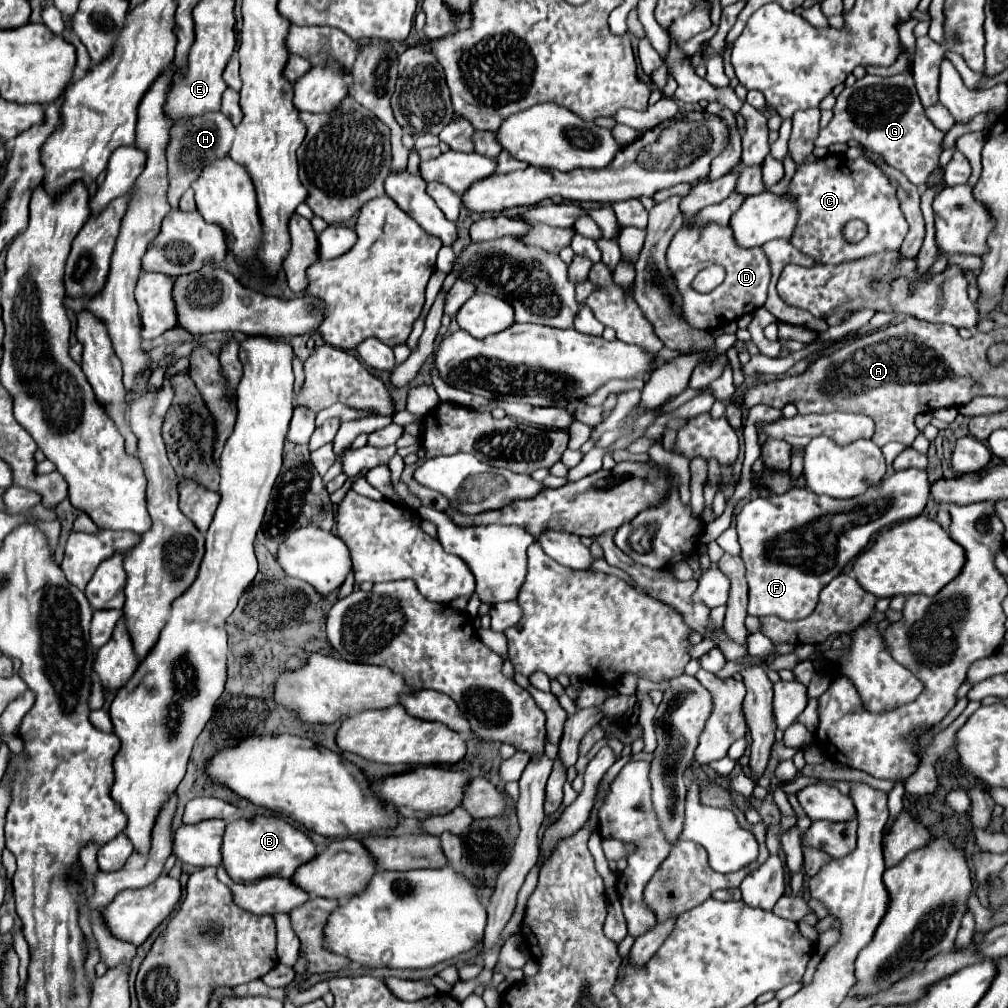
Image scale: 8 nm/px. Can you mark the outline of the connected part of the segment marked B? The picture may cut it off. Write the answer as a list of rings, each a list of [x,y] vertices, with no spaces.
[[[254,817],[230,821],[222,835],[222,867],[238,883],[254,883],[264,877],[292,877],[294,871],[316,855],[314,843],[282,817]]]

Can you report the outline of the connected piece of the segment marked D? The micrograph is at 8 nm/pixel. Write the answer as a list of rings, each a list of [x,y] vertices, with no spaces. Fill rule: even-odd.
[[[684,223],[680,231],[674,235],[668,253],[668,267],[676,277],[676,283],[682,291],[684,301],[684,317],[690,325],[698,329],[718,329],[730,321],[740,319],[744,313],[752,313],[760,309],[766,301],[766,289],[770,283],[770,263],[762,247],[742,249],[734,241],[734,233],[730,227],[722,227],[718,223],[694,225]],[[708,265],[722,265],[726,269],[726,279],[710,293],[698,293],[690,287],[696,273],[706,269]]]

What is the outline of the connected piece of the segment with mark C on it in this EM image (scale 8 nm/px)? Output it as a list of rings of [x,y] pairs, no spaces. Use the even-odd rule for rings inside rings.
[[[830,153],[822,159],[804,163],[798,167],[788,187],[788,193],[798,201],[800,215],[790,243],[804,255],[810,255],[816,263],[830,265],[856,261],[884,251],[898,251],[908,233],[908,223],[894,191],[890,179],[864,157],[850,159],[844,153]],[[850,219],[864,219],[868,225],[868,235],[856,245],[846,243],[840,233]]]

